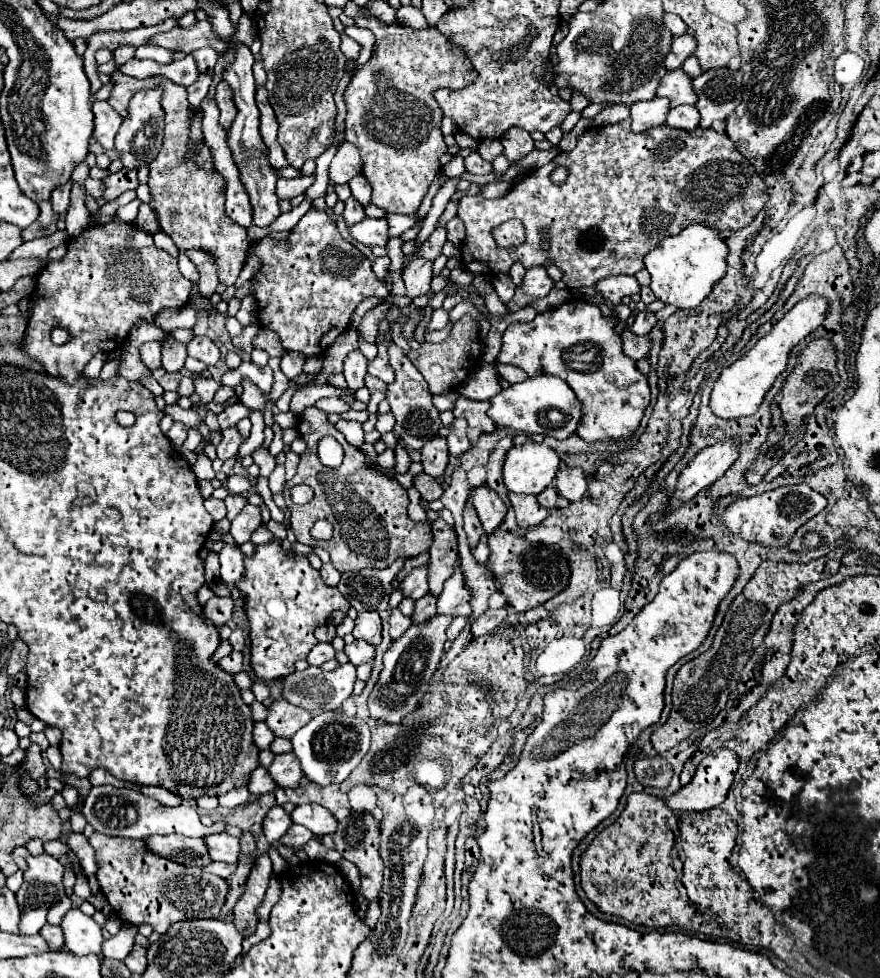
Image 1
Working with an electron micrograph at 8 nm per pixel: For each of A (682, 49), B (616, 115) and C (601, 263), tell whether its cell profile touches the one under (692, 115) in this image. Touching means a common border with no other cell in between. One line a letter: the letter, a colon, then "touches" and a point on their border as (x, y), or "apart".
A: apart
B: apart
C: touches (680, 128)

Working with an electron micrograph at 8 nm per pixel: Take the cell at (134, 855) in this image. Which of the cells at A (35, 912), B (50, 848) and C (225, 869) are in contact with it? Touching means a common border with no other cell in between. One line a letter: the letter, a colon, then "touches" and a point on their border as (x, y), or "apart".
A: apart
B: apart
C: touches (214, 874)

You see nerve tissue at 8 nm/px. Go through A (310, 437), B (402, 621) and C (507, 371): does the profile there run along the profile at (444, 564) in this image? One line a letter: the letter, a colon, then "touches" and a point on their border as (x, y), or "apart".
A: touches (433, 536)
B: apart
C: apart

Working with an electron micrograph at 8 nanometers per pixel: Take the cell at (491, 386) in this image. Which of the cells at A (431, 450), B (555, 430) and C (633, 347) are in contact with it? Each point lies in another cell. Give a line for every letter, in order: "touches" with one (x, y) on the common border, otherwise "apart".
A: apart
B: touches (495, 394)
C: apart

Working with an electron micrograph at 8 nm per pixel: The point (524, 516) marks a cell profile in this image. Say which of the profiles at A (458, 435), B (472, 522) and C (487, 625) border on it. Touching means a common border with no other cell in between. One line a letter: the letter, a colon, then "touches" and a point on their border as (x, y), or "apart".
A: apart
B: apart
C: apart

